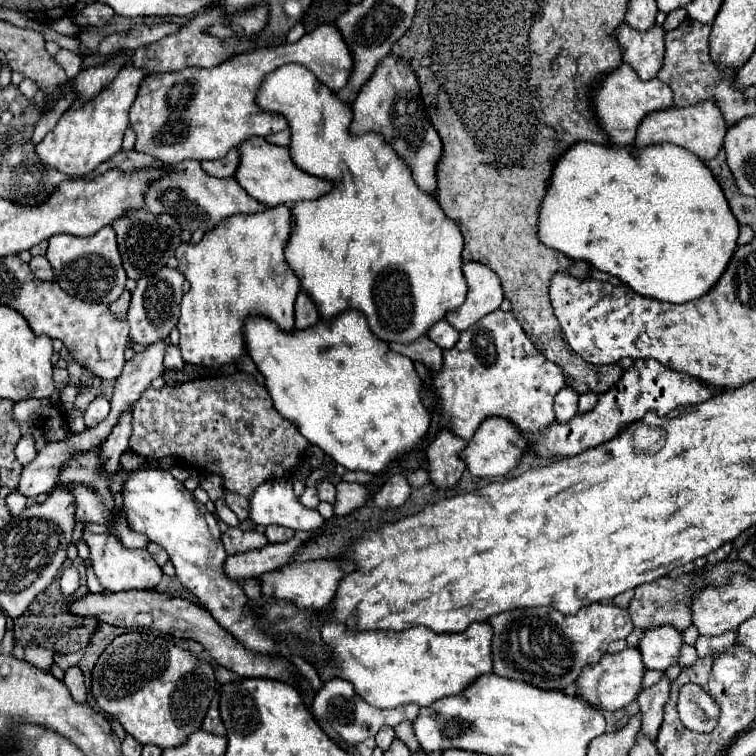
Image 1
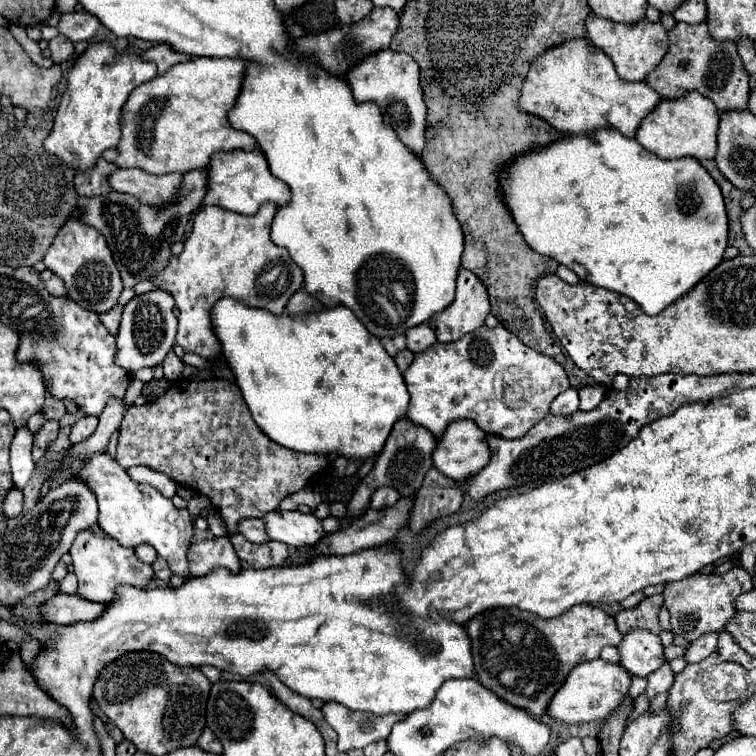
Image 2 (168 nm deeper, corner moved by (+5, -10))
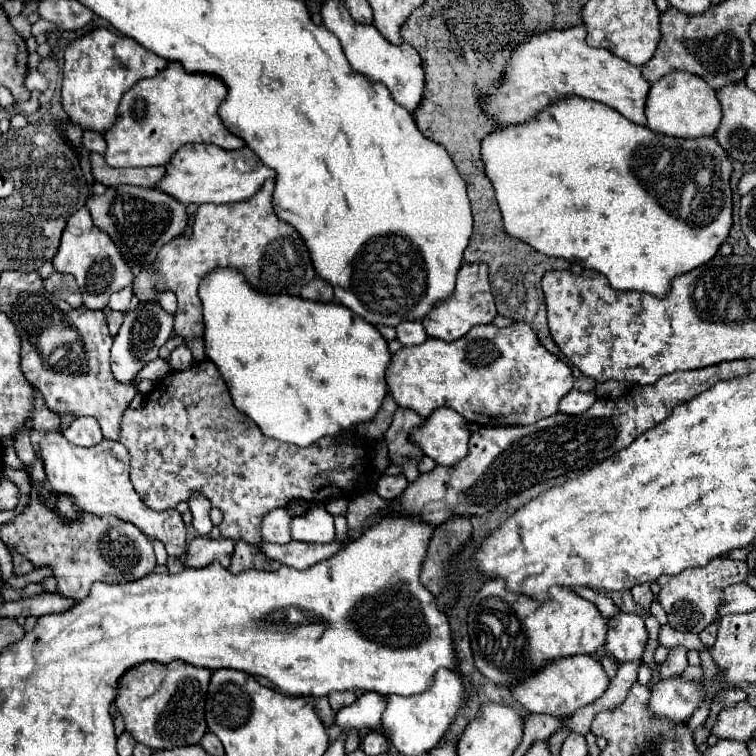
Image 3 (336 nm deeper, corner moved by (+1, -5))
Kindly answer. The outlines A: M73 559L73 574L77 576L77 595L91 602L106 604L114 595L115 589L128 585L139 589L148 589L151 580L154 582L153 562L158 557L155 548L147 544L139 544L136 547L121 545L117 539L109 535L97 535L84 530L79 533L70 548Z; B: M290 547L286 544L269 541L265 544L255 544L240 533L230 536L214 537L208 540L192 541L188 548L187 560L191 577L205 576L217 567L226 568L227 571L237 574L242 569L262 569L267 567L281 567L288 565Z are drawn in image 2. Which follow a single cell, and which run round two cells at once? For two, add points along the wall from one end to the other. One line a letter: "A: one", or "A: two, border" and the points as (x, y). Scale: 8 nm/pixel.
A: two, border (134, 547), (135, 554), (146, 563), (151, 564)
B: two, border (230, 537), (230, 544), (238, 557), (241, 569)

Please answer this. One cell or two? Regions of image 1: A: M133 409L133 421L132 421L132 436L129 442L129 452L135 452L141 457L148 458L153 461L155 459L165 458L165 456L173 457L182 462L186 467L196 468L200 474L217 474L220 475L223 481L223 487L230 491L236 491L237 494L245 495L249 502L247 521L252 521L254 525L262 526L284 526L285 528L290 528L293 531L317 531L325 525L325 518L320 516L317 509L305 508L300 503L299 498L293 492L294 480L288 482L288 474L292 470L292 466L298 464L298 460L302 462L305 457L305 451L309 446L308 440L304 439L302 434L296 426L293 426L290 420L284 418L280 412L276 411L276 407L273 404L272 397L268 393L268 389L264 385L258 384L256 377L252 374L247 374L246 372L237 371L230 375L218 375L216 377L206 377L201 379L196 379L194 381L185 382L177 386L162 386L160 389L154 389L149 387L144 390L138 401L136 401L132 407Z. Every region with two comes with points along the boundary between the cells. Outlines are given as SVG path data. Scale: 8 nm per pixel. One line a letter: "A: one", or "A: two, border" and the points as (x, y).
A: two, border (286, 477), (263, 481), (248, 498)

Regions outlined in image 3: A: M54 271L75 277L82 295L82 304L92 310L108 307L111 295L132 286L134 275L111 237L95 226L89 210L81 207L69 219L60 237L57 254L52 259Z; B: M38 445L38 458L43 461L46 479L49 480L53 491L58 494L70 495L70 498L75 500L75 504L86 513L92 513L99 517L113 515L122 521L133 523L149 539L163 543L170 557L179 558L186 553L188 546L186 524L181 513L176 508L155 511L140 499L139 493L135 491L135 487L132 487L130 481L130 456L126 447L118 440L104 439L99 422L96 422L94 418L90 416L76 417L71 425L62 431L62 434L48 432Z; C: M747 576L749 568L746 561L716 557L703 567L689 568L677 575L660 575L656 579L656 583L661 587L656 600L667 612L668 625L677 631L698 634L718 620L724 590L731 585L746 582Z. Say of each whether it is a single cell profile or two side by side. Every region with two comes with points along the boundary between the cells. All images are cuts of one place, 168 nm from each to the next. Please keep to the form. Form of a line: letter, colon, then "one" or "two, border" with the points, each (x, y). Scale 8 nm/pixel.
A: one
B: two, border (61, 434), (74, 444), (84, 447), (92, 446), (103, 440)
C: one

